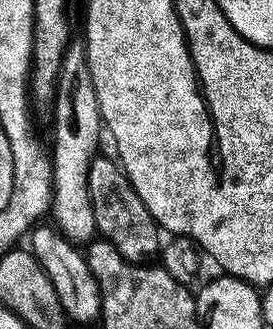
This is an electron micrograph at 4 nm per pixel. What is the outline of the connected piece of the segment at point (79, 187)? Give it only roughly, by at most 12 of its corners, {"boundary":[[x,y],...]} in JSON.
{"boundary":[[86,44],[62,51],[54,96],[52,222],[96,234],[88,168],[104,138]]}

